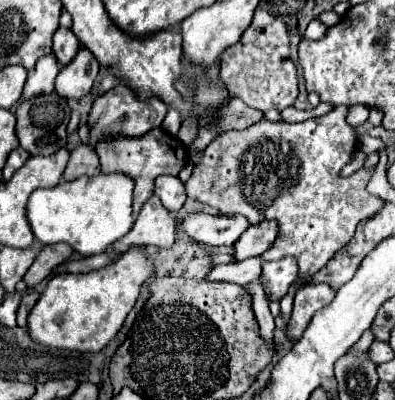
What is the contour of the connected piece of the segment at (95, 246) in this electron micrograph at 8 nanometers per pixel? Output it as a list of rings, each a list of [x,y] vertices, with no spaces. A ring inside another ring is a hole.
[[[122,172],[98,174],[92,178],[78,178],[74,182],[60,182],[54,188],[34,190],[28,198],[26,216],[34,238],[42,244],[70,244],[82,256],[104,252],[112,242],[122,238],[134,224],[132,218],[132,178]]]

